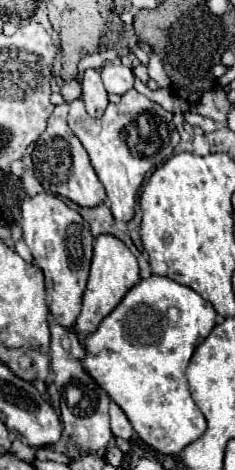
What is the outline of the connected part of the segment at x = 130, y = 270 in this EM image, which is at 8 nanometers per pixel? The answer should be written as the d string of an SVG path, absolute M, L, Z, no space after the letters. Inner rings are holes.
M97 236L95 254L91 260L89 282L83 294L83 308L75 322L75 332L85 338L97 330L101 320L123 300L123 296L139 282L139 264L129 248L115 236Z

